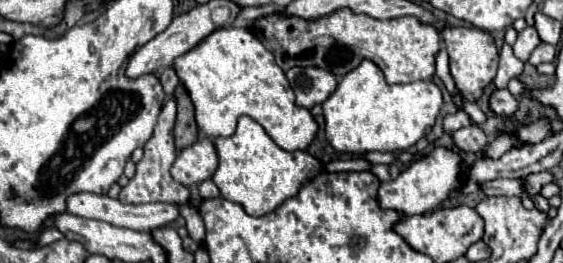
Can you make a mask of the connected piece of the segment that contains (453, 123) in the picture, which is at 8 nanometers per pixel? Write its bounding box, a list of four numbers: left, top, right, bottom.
[442,109,472,133]

